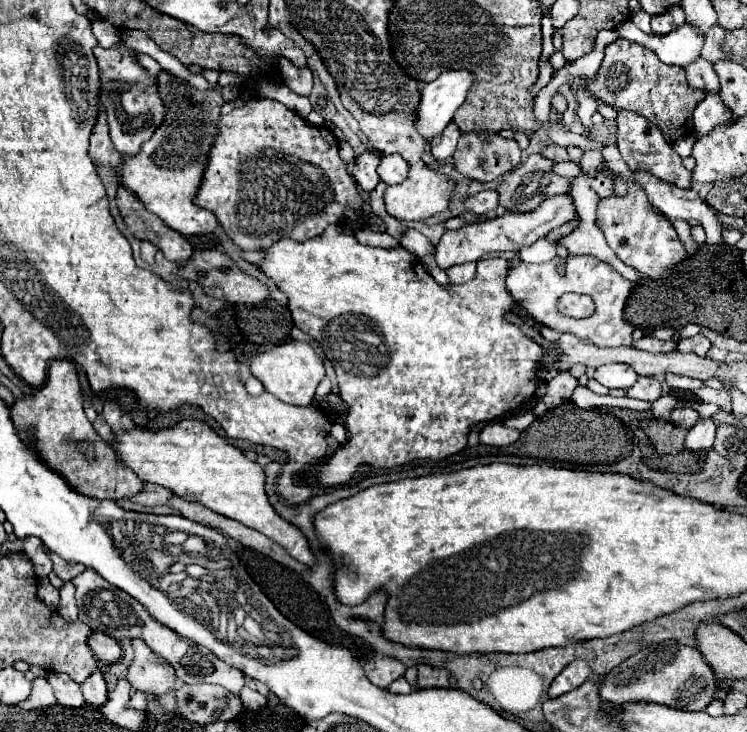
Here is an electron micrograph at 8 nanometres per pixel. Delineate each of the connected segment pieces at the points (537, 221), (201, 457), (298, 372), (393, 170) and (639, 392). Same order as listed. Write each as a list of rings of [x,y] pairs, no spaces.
[[[569,194],[551,196],[551,198],[543,200],[535,210],[529,210],[529,212],[509,212],[509,214],[503,214],[493,220],[465,224],[459,230],[447,230],[435,246],[435,260],[437,260],[439,268],[447,270],[455,264],[477,262],[485,254],[491,254],[491,252],[503,252],[503,250],[519,252],[521,248],[537,242],[537,238],[549,234],[555,226],[569,222],[573,216],[575,216],[575,202]]]
[[[183,420],[161,432],[135,428],[133,432],[117,434],[115,440],[119,444],[115,450],[121,462],[127,464],[141,480],[165,486],[185,500],[201,502],[221,516],[259,530],[283,546],[295,560],[307,566],[315,564],[315,554],[311,552],[307,536],[295,524],[279,516],[269,504],[269,496],[265,492],[265,470],[257,462],[249,460],[243,450],[227,444],[205,422]]]
[[[287,342],[281,344],[269,352],[261,352],[251,362],[251,374],[263,382],[265,390],[277,396],[283,402],[295,404],[295,406],[309,406],[315,394],[315,388],[325,376],[325,366],[317,358],[315,350],[305,342]]]
[[[389,154],[389,156],[383,156],[381,158],[381,164],[377,168],[381,180],[385,184],[399,184],[405,180],[407,176],[407,170],[409,170],[409,164],[405,164],[405,160],[397,154]]]
[[[639,376],[637,382],[627,390],[627,396],[637,400],[655,402],[661,396],[661,382],[653,376]]]

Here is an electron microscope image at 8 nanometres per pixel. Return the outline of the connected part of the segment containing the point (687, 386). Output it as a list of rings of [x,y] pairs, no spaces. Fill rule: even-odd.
[[[667,374],[667,376],[665,376],[665,382],[667,382],[671,388],[677,388],[677,390],[697,390],[697,388],[703,386],[701,380],[687,378],[687,376],[679,376],[679,374]]]

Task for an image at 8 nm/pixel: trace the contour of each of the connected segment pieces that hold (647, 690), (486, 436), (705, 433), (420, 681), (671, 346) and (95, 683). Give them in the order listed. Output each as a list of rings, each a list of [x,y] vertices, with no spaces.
[[[663,640],[661,644],[643,648],[641,652],[623,660],[617,668],[607,672],[601,680],[599,696],[605,702],[613,702],[619,706],[629,702],[653,702],[681,710],[703,710],[713,700],[715,684],[717,680],[713,668],[709,668],[697,648],[679,644],[675,640]]]
[[[487,424],[479,434],[479,442],[487,446],[509,446],[517,438],[519,438],[519,432],[505,428],[503,424]]]
[[[707,418],[707,420],[699,420],[687,434],[685,438],[685,446],[689,450],[709,450],[715,442],[715,424]]]
[[[419,664],[417,666],[419,676],[417,676],[417,688],[447,688],[449,686],[449,670],[445,672],[443,668],[433,668],[429,664]]]
[[[645,336],[643,340],[633,342],[633,346],[639,350],[647,350],[647,352],[673,352],[673,350],[677,350],[675,340],[659,340],[655,336]]]
[[[97,670],[93,672],[83,684],[81,684],[81,690],[83,690],[83,696],[85,696],[85,702],[87,704],[93,704],[93,706],[103,706],[107,702],[107,684],[103,680],[103,674]]]

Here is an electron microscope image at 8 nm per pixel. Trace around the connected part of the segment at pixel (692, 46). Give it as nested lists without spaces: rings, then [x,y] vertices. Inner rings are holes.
[[[629,18],[625,24],[617,26],[617,32],[621,38],[627,38],[631,42],[643,44],[645,48],[653,50],[661,62],[675,64],[681,68],[685,68],[685,64],[691,64],[701,54],[705,40],[703,32],[689,22],[683,22],[679,28],[675,28],[669,34],[655,34],[655,32],[645,34]]]

